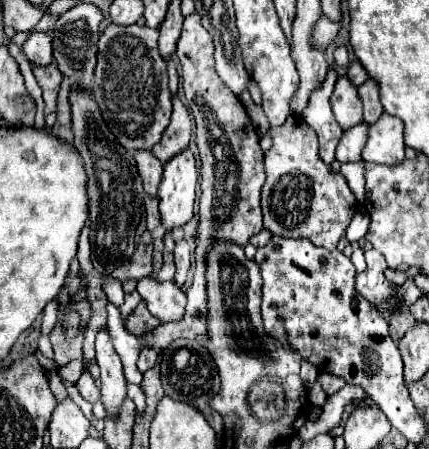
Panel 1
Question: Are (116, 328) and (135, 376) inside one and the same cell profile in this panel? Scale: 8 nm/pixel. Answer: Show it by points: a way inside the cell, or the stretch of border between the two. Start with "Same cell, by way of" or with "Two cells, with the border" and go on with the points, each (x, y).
Same cell, by way of (129, 353)

